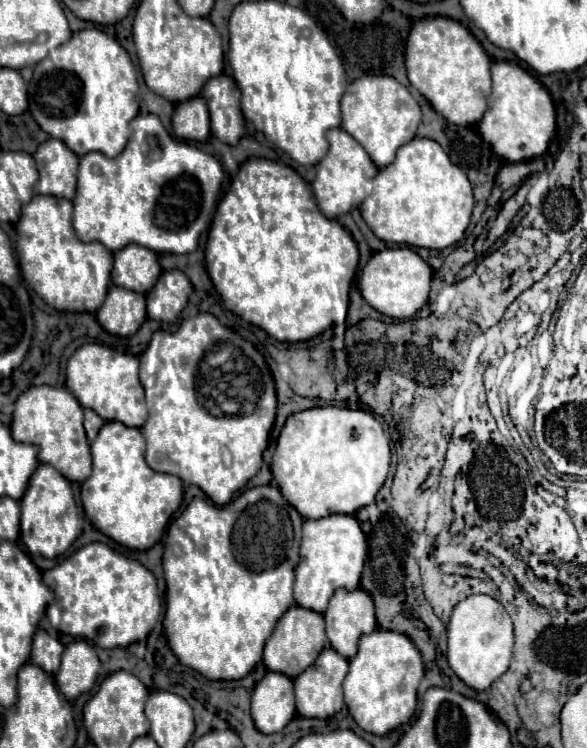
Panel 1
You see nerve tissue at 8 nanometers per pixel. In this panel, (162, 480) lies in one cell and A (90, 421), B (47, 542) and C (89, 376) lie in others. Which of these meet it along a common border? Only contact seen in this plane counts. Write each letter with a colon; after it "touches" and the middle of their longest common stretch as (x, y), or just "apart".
A: touches (97, 432)
B: touches (81, 509)
C: touches (123, 423)

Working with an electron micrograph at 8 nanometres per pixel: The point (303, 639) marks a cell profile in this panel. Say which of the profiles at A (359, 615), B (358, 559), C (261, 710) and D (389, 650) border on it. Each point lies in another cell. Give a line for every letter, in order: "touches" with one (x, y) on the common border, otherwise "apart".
A: touches (325, 630)
B: touches (308, 609)
C: touches (280, 672)
D: apart

